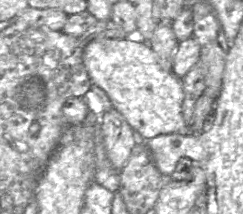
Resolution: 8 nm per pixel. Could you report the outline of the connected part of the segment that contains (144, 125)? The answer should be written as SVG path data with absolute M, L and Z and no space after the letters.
M137 35L92 40L84 48L83 62L91 85L105 91L112 107L126 119L141 141L162 134L190 134L182 115L184 92L181 78L164 70L148 43Z

